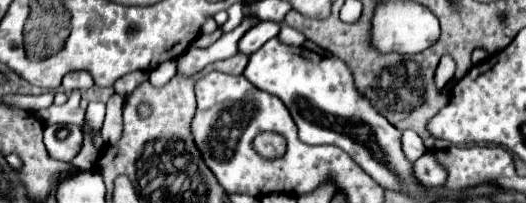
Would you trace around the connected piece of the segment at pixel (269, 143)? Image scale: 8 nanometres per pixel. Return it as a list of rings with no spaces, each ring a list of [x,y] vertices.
[[[261,133],[255,139],[255,149],[265,159],[277,159],[285,153],[285,139],[275,133]]]

